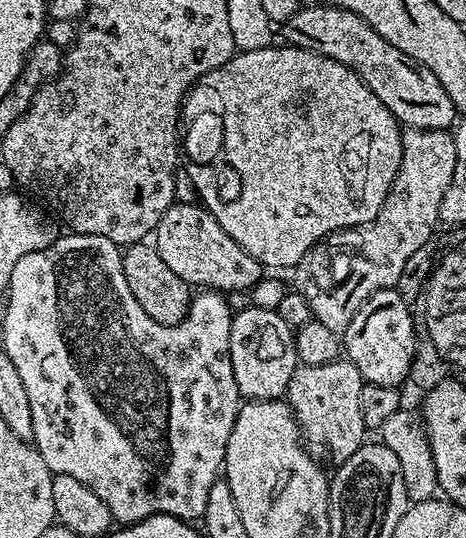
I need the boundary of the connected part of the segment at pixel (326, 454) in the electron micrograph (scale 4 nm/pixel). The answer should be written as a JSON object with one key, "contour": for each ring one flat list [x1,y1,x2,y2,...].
{"contour":[[346,358,331,360,328,364,309,366,304,364,296,367,293,378,289,378,289,386,285,393,286,403,291,405,291,413,299,424,302,443,320,466,338,466,347,461,357,449,365,443,365,429,361,418,361,390,364,378,357,366]]}

